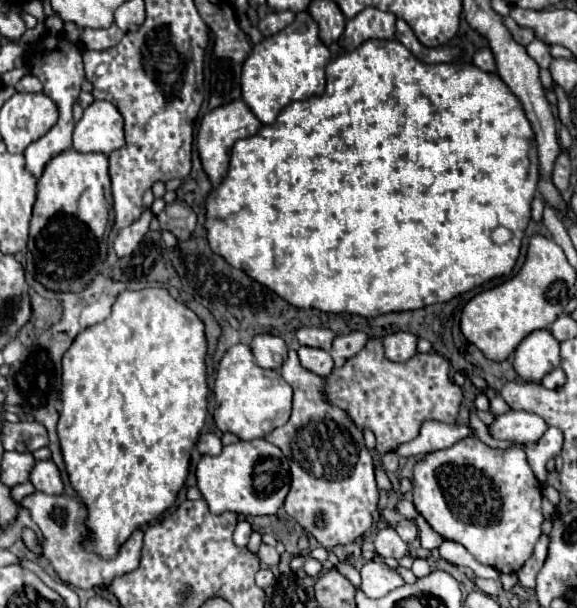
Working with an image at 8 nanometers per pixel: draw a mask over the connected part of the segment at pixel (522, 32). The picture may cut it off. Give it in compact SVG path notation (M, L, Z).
M505 17L505 25L507 25L507 29L513 33L513 37L515 37L515 41L517 43L521 43L521 45L529 45L533 39L535 39L535 33L533 33L533 29L527 29L527 27L519 27L511 17Z

